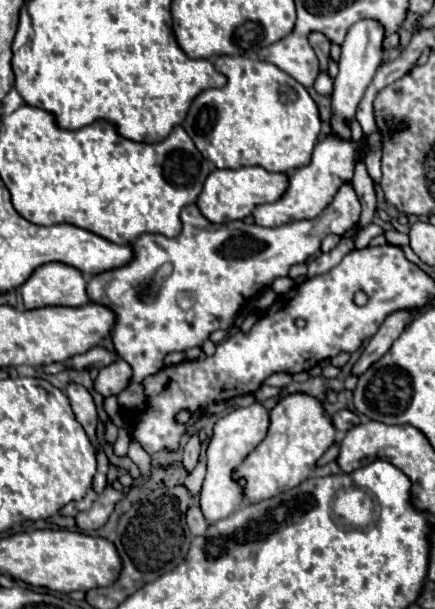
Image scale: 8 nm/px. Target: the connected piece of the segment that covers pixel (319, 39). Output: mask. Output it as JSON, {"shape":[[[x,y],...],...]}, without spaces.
{"shape":[[[321,32],[309,34],[309,44],[313,46],[320,63],[320,71],[328,72],[328,61],[330,56],[331,42]]]}

